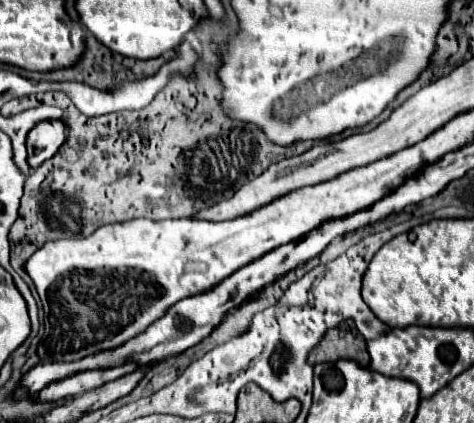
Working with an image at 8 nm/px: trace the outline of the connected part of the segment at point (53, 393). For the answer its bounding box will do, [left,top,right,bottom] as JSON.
[38,364,138,402]

